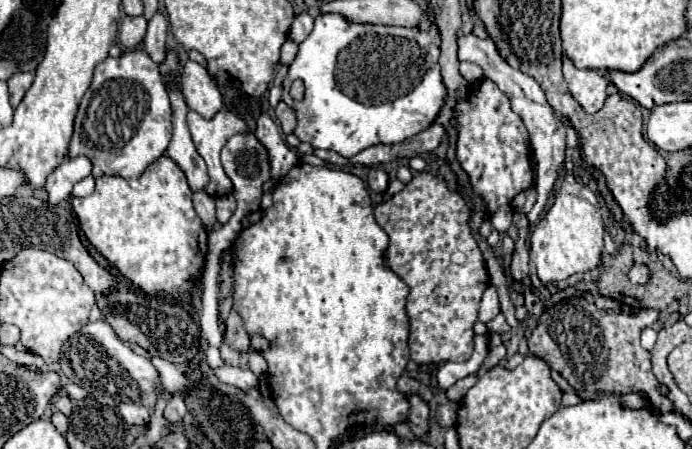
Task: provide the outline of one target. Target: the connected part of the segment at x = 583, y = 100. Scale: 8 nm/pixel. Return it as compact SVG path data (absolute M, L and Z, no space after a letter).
M564 59L564 79L572 97L582 105L586 113L598 113L606 103L608 81L600 71L576 69L572 61Z

